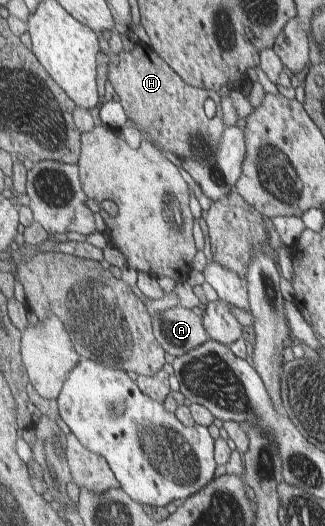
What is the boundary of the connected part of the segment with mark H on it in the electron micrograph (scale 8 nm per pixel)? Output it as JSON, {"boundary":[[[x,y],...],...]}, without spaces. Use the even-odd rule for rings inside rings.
{"boundary":[[[138,41],[132,50],[122,50],[118,54],[110,52],[108,79],[119,97],[123,108],[128,112],[130,121],[135,122],[140,130],[144,130],[151,137],[156,147],[176,155],[180,160],[190,158],[198,161],[206,160],[210,164],[214,152],[220,146],[222,130],[226,130],[224,122],[220,120],[220,104],[222,98],[213,89],[202,89],[188,85],[178,74],[166,64],[160,54],[156,54],[151,46]]]}

